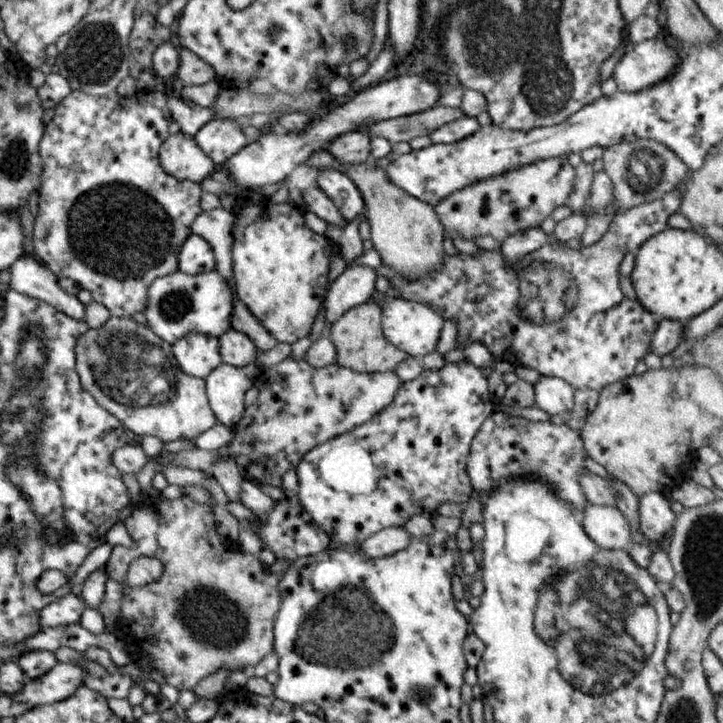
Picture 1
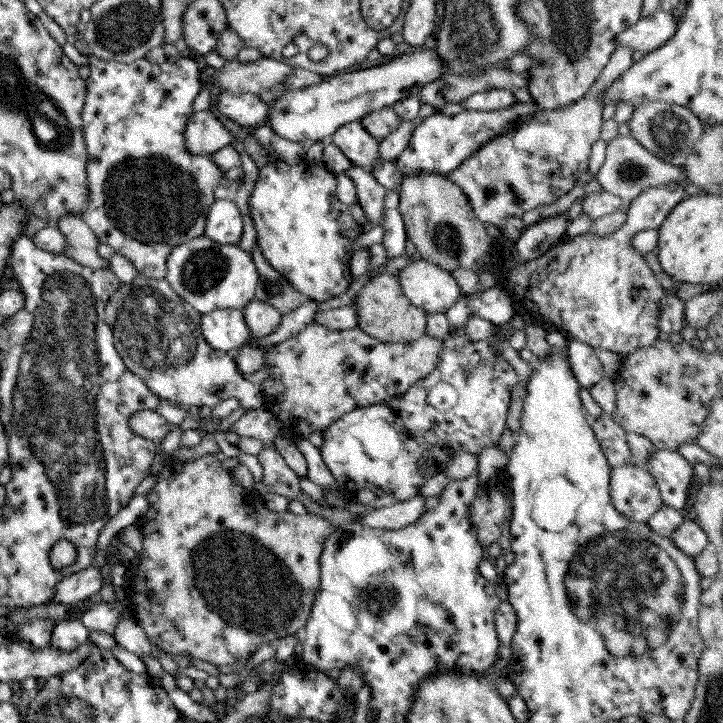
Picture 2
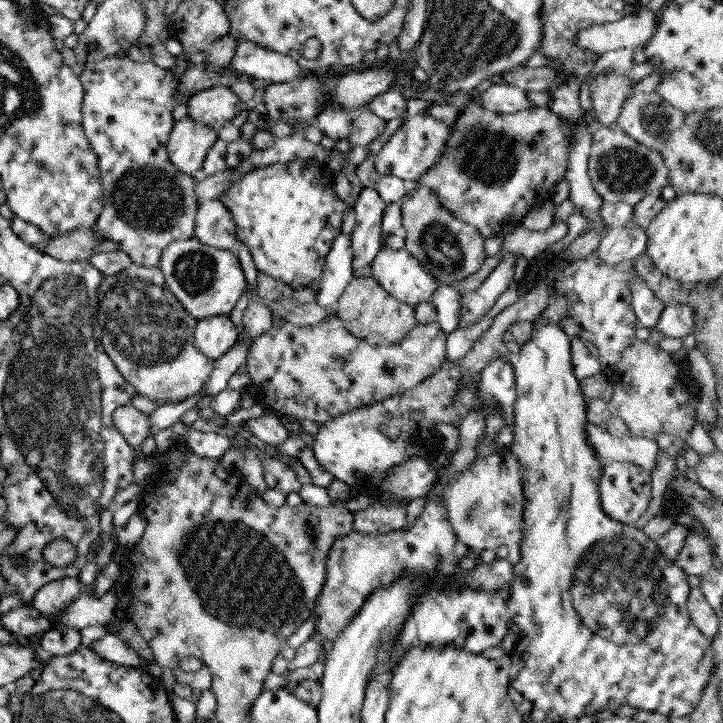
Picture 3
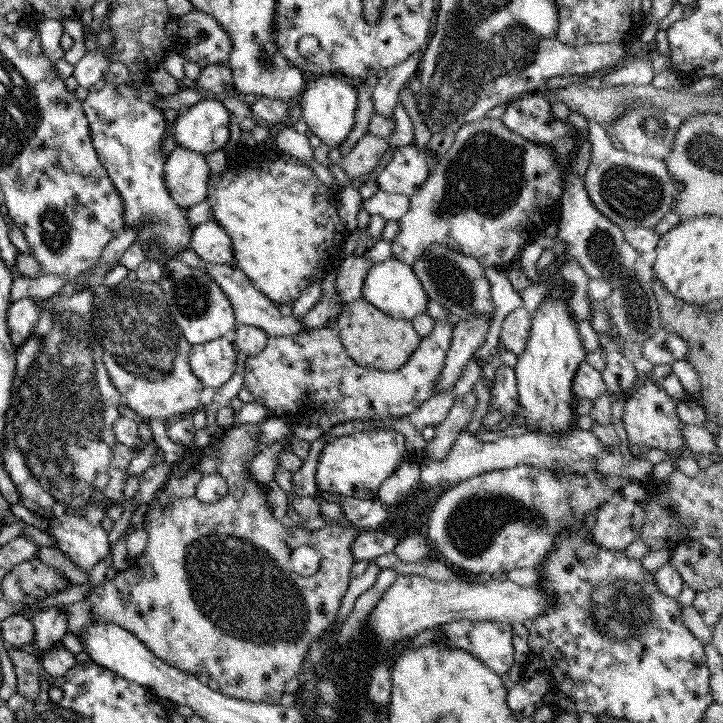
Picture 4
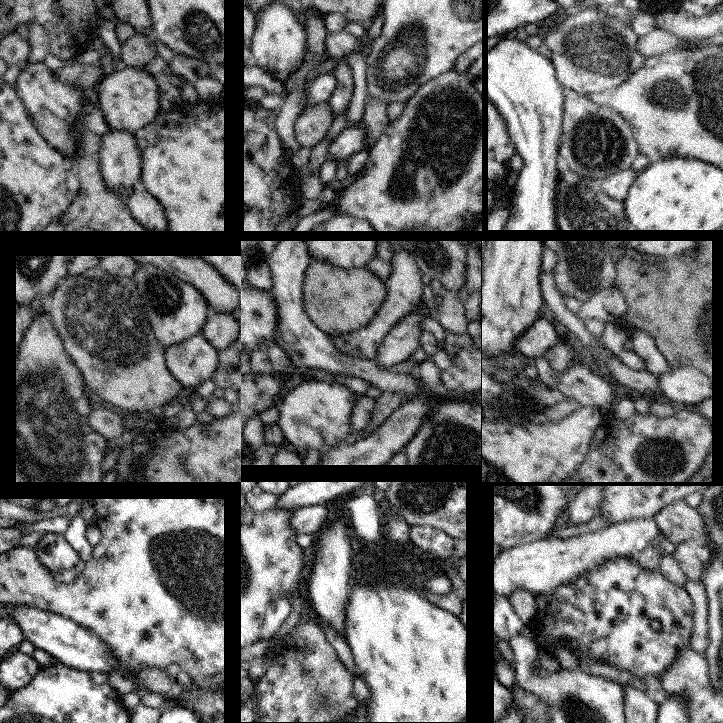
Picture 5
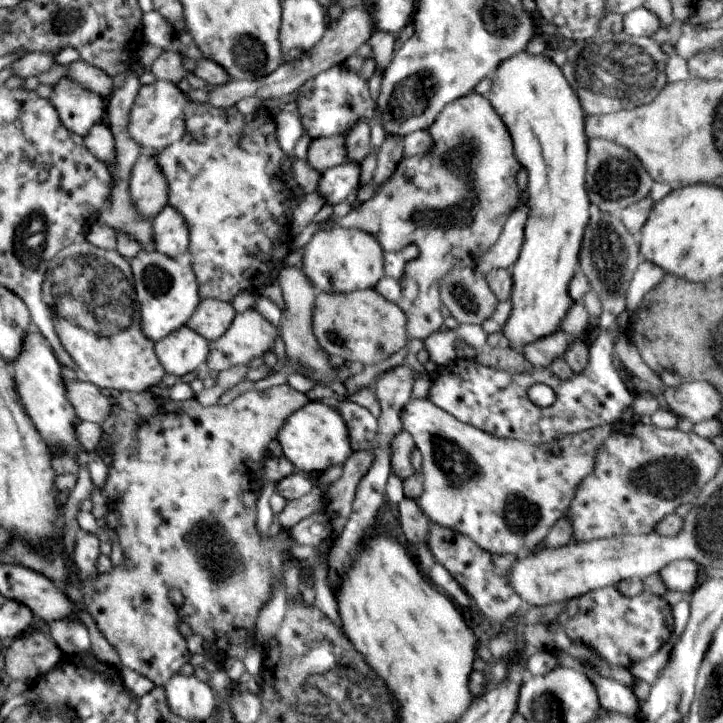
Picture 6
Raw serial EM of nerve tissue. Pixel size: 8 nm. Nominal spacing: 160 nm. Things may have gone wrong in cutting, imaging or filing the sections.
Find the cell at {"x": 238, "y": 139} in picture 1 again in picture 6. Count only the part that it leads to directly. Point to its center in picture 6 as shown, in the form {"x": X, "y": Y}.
{"x": 157, "y": 119}

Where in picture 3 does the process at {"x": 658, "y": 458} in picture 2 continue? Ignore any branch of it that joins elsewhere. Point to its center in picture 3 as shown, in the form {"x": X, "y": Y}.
{"x": 642, "y": 451}

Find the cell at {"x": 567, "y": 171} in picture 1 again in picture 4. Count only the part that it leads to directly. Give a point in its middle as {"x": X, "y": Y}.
{"x": 492, "y": 193}

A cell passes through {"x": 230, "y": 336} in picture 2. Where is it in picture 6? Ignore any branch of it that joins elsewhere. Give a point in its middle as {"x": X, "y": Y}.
{"x": 181, "y": 352}

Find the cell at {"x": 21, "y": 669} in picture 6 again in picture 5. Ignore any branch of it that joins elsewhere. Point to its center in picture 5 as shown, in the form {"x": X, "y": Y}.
{"x": 17, "y": 670}

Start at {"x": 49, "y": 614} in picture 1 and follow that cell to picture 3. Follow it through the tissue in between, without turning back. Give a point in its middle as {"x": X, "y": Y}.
{"x": 54, "y": 600}

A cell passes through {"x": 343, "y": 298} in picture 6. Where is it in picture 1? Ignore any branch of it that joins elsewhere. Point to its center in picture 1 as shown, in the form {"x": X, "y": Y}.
{"x": 360, "y": 346}

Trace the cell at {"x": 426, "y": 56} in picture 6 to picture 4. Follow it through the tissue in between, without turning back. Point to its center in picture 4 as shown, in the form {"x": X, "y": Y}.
{"x": 497, "y": 35}

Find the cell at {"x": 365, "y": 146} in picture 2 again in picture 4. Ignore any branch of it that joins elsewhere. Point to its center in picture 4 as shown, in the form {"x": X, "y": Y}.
{"x": 328, "y": 105}

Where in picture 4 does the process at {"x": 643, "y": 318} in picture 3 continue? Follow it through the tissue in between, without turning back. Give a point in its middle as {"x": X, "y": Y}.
{"x": 599, "y": 246}

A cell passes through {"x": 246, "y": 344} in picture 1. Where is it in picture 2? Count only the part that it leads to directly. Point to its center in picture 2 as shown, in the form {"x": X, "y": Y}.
{"x": 263, "y": 319}

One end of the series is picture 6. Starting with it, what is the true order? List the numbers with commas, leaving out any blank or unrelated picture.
6, 5, 4, 3, 2, 1

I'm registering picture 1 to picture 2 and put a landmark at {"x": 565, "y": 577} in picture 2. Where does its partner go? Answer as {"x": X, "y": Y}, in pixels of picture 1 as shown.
{"x": 531, "y": 608}

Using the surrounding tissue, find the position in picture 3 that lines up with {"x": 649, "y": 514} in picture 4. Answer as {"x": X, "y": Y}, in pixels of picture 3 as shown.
{"x": 639, "y": 492}

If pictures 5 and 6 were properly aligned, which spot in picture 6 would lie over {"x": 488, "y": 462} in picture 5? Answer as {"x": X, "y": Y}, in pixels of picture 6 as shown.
{"x": 511, "y": 477}

